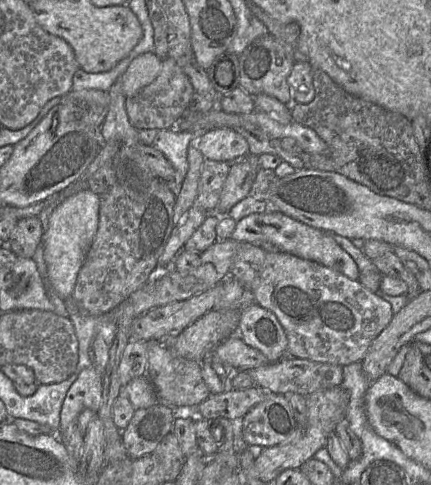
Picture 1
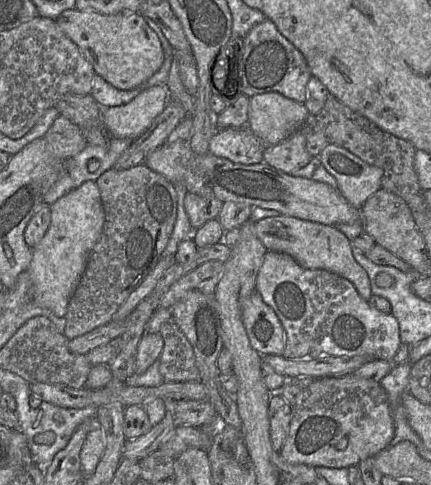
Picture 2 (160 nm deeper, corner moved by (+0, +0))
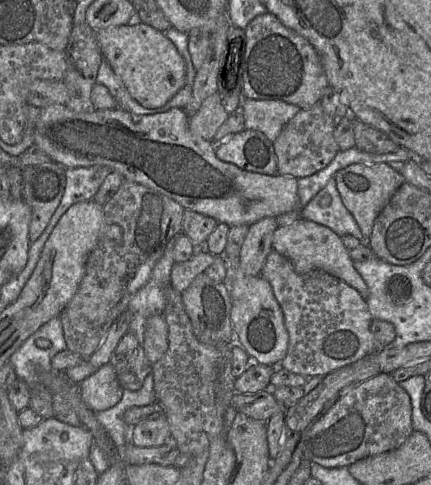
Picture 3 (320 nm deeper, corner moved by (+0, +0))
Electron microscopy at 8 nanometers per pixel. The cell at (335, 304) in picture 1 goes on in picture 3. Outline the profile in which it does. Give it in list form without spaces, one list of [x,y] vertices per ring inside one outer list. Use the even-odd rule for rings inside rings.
[[[273,249],[261,276],[272,287],[289,334],[288,351],[280,362],[285,370],[306,377],[325,376],[377,351],[366,300],[346,282],[320,270],[298,274],[286,257]]]

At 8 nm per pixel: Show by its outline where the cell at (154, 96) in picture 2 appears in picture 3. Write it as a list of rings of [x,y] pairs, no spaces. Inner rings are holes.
[[[52,104],[40,109],[40,114],[36,120],[35,133],[34,133],[34,145],[44,151],[53,162],[65,167],[92,167],[92,166],[104,166],[110,168],[112,171],[120,173],[125,180],[138,183],[148,188],[154,189],[167,197],[173,199],[180,204],[184,209],[191,210],[205,216],[215,219],[218,223],[223,223],[231,226],[237,225],[251,225],[265,217],[277,217],[287,212],[294,210],[301,210],[298,196],[298,181],[291,176],[283,176],[279,173],[275,175],[265,175],[255,172],[246,171],[238,166],[221,161],[216,155],[216,144],[213,141],[206,141],[205,139],[194,135],[189,130],[189,117],[186,115],[183,109],[176,107],[170,108],[165,112],[159,112],[149,115],[137,115],[130,111],[116,108],[95,110],[93,112],[78,113],[67,105]]]

